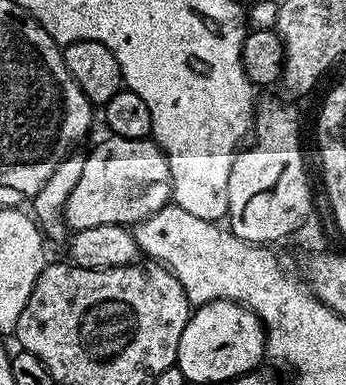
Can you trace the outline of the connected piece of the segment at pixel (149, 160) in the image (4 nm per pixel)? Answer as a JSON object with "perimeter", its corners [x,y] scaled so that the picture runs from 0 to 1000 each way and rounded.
{"perimeter":[[[312,351],[263,397],[249,397],[246,442],[182,538],[197,595],[350,582],[387,587],[497,527],[488,421],[445,361],[376,364]]]}

